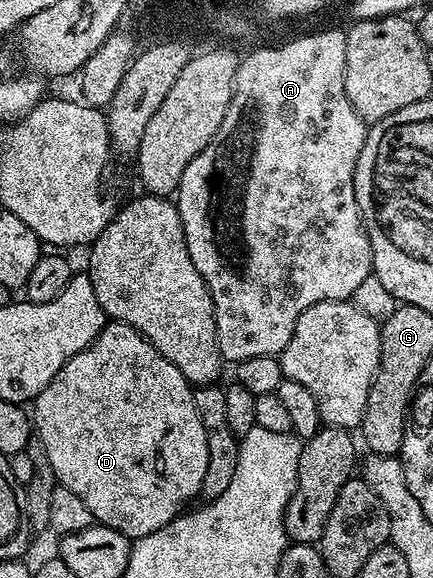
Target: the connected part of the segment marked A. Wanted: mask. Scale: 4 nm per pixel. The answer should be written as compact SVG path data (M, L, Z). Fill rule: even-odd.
M343 29L320 30L317 34L301 33L292 42L271 44L272 46L264 46L261 50L252 50L248 55L245 53L236 73L230 108L226 108L226 116L218 132L214 132L214 140L210 140L210 144L206 144L206 148L202 148L202 152L198 152L198 156L194 156L190 164L186 164L186 172L182 172L180 189L174 195L176 210L182 220L190 260L194 260L194 268L198 268L212 297L220 356L225 363L235 364L250 360L250 356L279 356L286 344L290 344L290 336L294 336L294 324L298 324L298 316L302 316L306 308L310 308L315 302L342 302L351 299L358 284L362 284L362 280L366 280L366 276L372 273L370 240L364 230L364 221L360 218L354 192L354 172L358 156L362 152L366 123L358 116L358 112L354 112L346 96L344 35Z

